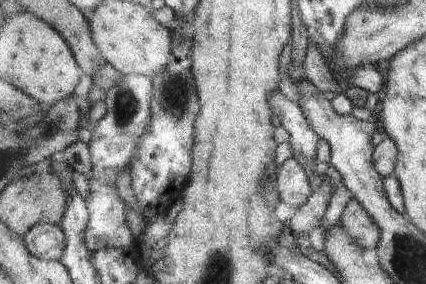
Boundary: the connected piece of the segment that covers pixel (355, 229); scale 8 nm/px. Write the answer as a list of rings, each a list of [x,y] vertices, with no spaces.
[[[354,198],[348,204],[341,221],[341,227],[344,227],[352,237],[356,237],[358,243],[360,243],[367,251],[373,253],[380,247],[382,241],[382,227],[378,225],[378,221],[374,221],[374,217],[370,215],[370,211],[366,209],[358,199]]]

